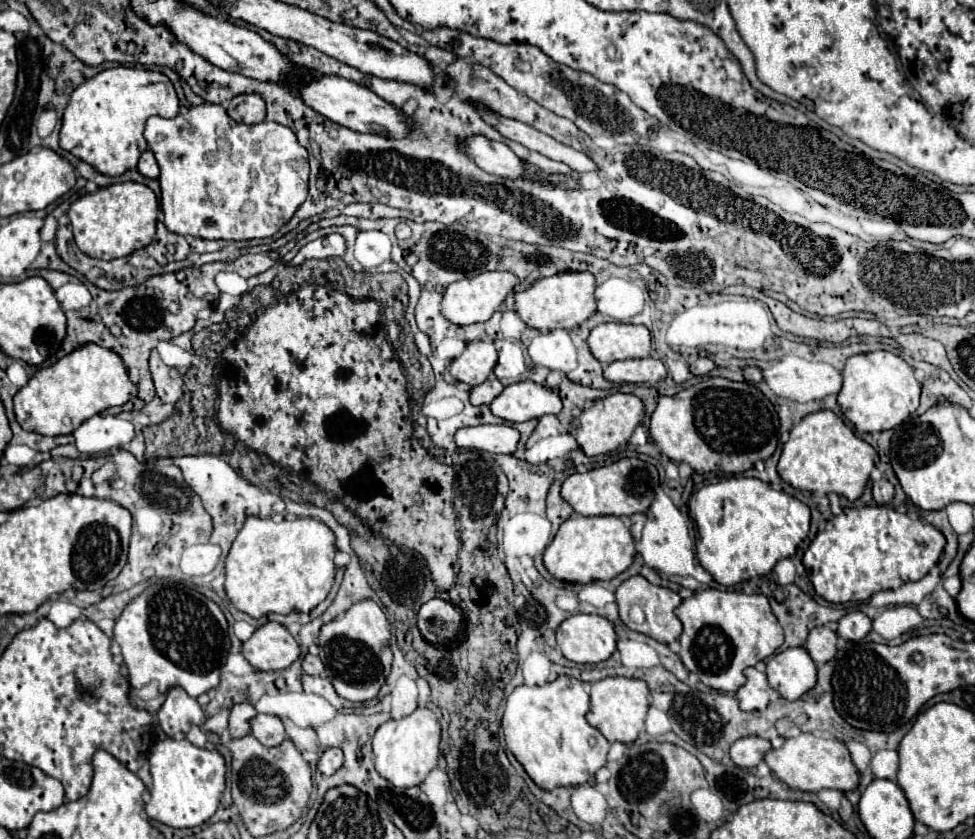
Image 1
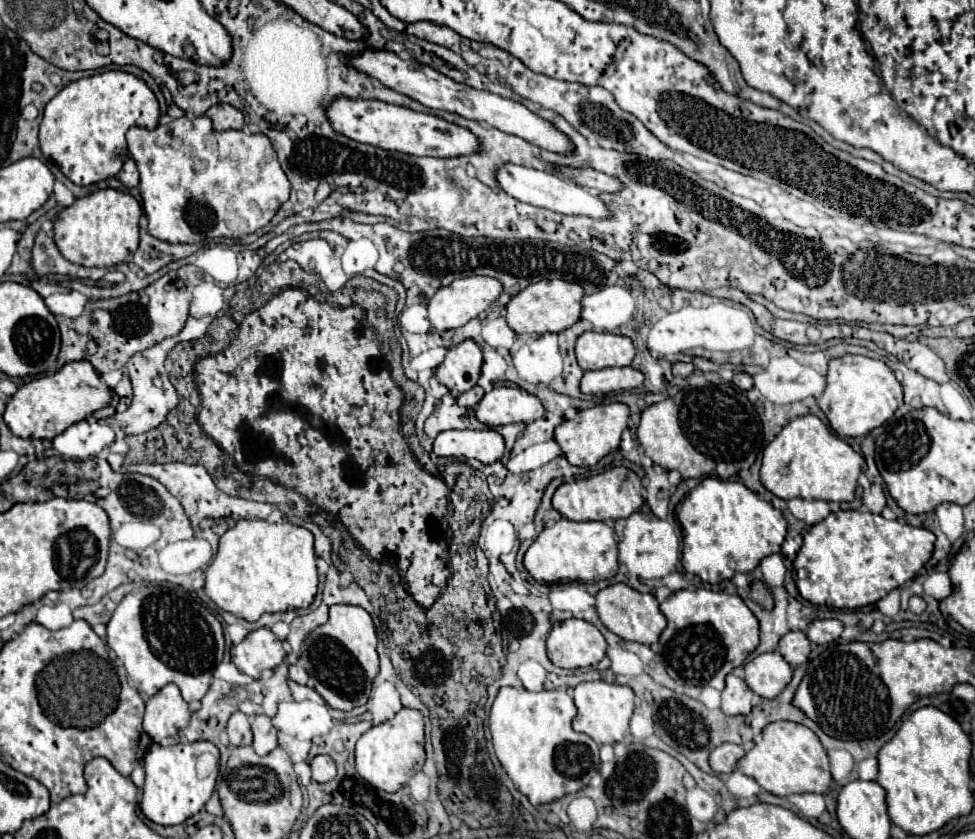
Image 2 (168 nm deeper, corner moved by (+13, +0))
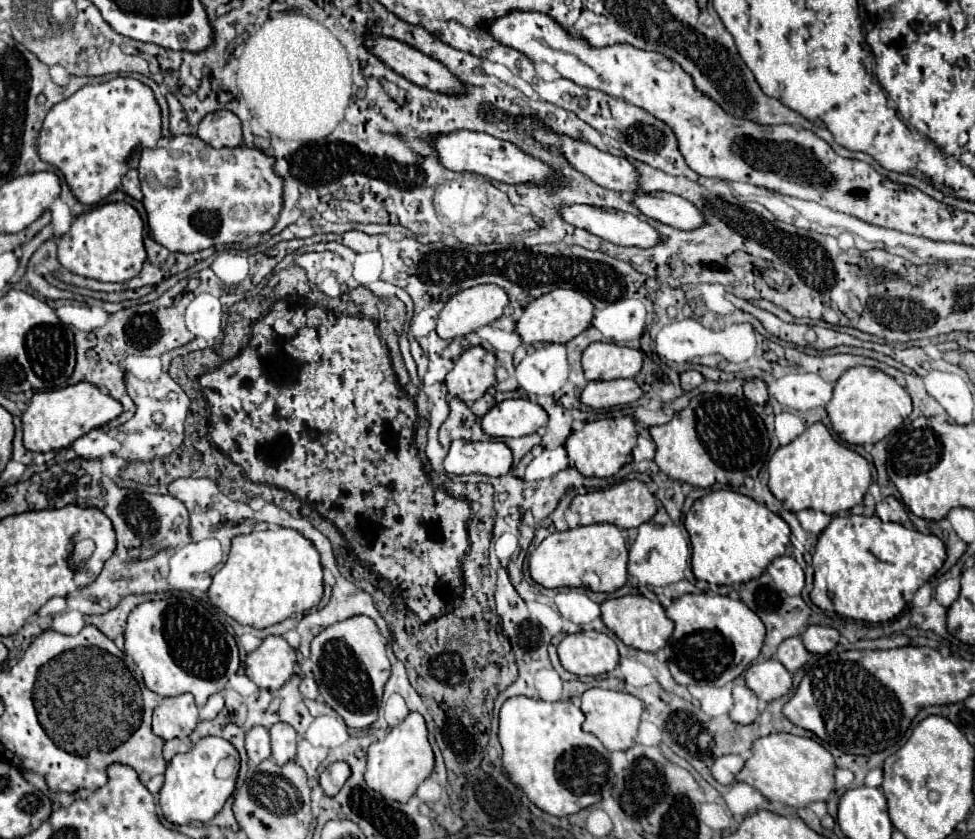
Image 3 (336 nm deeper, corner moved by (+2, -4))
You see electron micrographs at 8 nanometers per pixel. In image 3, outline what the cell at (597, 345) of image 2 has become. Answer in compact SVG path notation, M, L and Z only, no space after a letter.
M593 342L583 350L583 372L587 380L633 378L641 370L643 352L609 342Z

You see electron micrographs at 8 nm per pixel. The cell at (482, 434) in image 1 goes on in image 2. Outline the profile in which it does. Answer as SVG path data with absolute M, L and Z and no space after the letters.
M492 428L486 430L448 430L434 440L436 456L476 458L484 464L496 462L504 454L504 438Z

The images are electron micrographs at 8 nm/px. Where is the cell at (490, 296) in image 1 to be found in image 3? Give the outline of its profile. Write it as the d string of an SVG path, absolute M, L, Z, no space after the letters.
M481 284L481 286L473 286L469 290L463 290L461 294L455 294L439 312L437 318L437 336L445 338L445 340L453 340L457 336L465 336L469 332L477 332L477 328L487 326L491 322L495 322L497 318L503 316L503 308L507 306L509 298L505 294L505 290L501 290L499 286L493 284Z

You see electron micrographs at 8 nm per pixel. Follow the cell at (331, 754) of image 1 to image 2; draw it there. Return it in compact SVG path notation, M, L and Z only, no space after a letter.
M326 754L314 756L310 766L312 766L312 780L316 780L316 782L328 782L336 776L336 764Z

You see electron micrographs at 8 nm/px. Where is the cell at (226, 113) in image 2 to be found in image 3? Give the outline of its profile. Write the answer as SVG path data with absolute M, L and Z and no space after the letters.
M227 110L207 114L199 122L195 136L213 148L237 148L243 144L241 122L233 112Z

